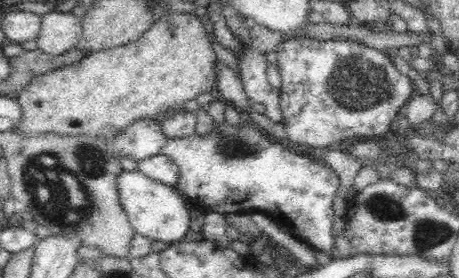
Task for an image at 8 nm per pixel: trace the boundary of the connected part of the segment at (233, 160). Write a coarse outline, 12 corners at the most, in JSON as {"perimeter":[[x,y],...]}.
{"perimeter":[[155,119],[111,141],[168,155],[206,213],[273,215],[333,255],[329,165],[245,119],[167,139]]}

